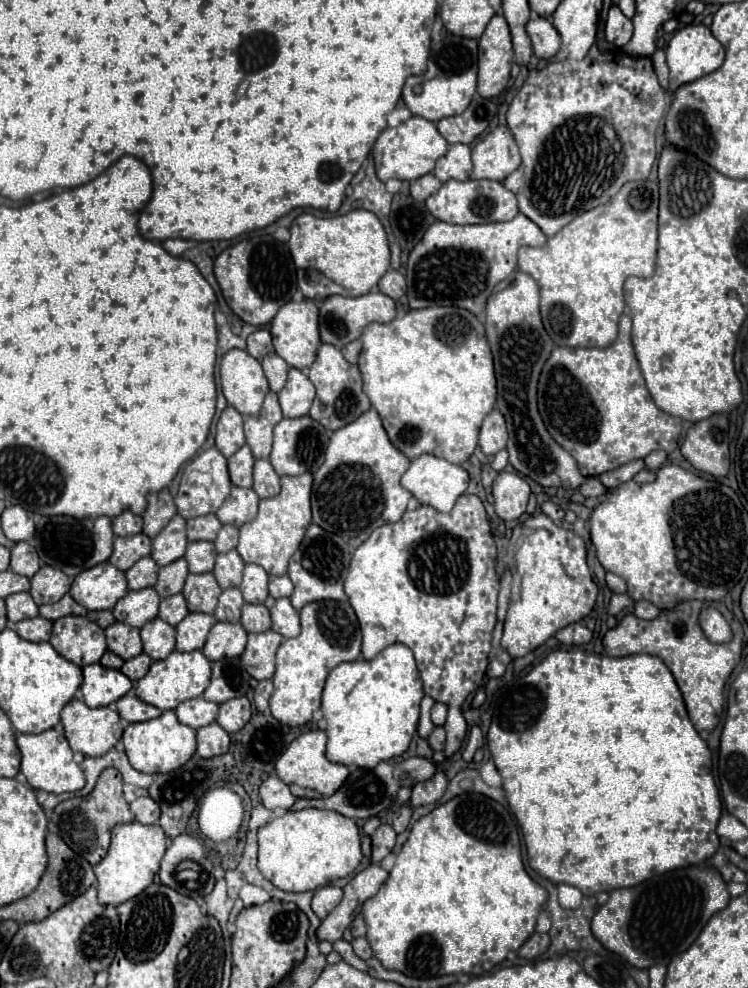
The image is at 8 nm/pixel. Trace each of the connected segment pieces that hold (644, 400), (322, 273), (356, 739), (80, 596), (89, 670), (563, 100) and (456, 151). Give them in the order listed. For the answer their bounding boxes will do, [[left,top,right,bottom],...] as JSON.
[[538,312,682,476],[288,208,390,300],[313,644,424,768],[70,562,126,610],[80,664,132,708],[504,44,666,236],[434,144,472,182]]

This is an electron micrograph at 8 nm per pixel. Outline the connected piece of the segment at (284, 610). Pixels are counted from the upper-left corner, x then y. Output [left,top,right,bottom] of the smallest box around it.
[270,598,300,638]

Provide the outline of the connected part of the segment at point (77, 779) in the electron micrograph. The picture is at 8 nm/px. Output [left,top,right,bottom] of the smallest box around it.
[16,728,84,794]

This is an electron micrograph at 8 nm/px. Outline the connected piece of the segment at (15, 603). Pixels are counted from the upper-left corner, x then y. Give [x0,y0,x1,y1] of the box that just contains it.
[6,592,38,624]

